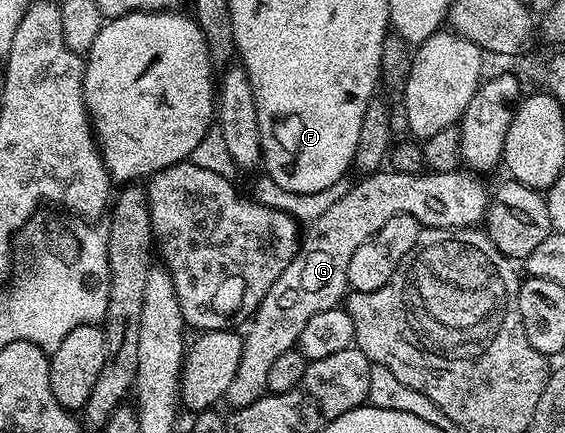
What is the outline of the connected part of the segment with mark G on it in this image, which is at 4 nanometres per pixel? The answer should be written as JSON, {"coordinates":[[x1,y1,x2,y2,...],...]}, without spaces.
{"coordinates":[[429,170,424,174,385,171,362,175,354,188,346,187,339,202,331,202,331,207,312,220,306,232,304,229,291,266,275,278,271,290,265,292,265,297,244,329,243,358,239,358,235,378,231,378,231,386,227,386,224,398,230,409,246,408,267,395,271,365,277,361,279,354,283,354,283,350,295,347,299,334,303,334,303,326,307,326,315,314,338,307,346,299,349,288,347,266,351,266,351,257,359,246,383,230,391,218,407,214,413,216,422,228,471,228,485,219,491,192,488,187,485,189,481,181,484,179,472,171]]}

